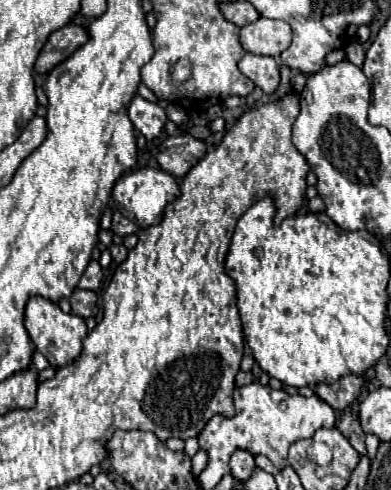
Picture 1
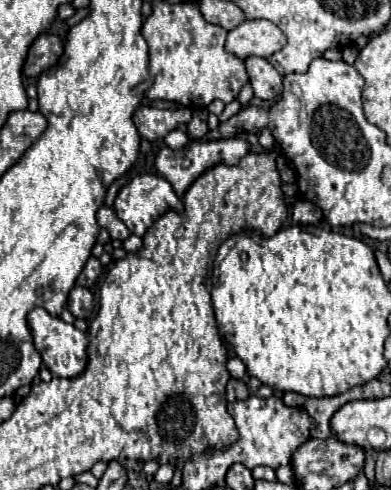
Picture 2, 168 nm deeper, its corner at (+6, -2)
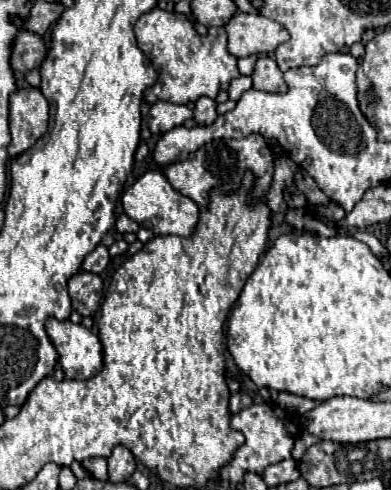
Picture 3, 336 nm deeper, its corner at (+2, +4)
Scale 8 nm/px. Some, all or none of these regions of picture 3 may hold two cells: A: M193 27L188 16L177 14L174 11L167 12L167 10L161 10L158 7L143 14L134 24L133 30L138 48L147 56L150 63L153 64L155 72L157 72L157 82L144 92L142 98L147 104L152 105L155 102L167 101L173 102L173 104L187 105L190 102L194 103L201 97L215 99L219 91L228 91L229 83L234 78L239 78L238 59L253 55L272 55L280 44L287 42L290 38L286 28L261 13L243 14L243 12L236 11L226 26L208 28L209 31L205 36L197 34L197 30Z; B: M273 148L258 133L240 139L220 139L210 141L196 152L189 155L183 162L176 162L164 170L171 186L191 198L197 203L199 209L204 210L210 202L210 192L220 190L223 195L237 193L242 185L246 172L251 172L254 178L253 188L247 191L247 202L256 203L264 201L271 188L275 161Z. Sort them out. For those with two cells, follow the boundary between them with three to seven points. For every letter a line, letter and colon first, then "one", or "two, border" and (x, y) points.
A: two, border (224, 26), (227, 37), (226, 49), (238, 58)
B: one

